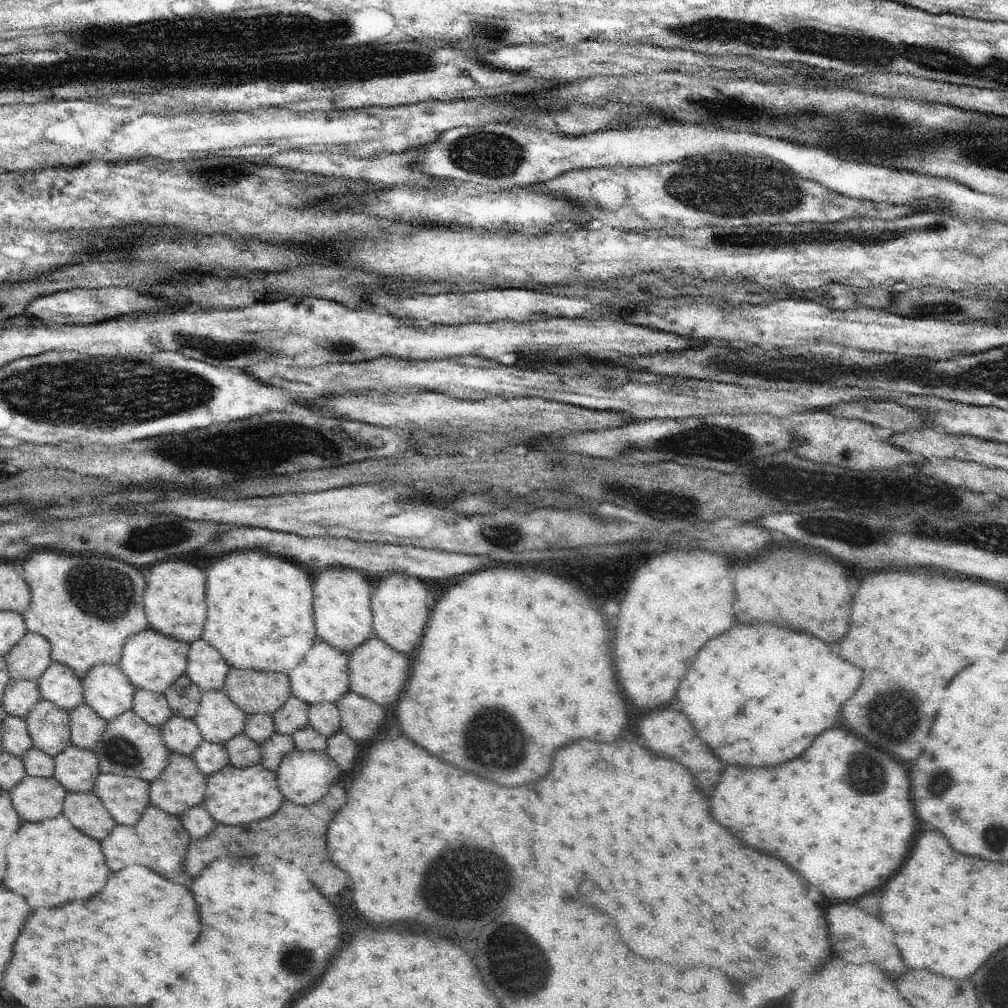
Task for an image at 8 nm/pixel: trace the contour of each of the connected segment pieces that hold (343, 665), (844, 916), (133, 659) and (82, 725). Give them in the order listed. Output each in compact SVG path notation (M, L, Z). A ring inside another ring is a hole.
M316 640L304 658L301 658L300 662L297 662L288 673L291 696L296 696L309 705L337 702L346 692L350 691L348 663L348 654L334 648L332 644Z
M842 902L842 904L836 904L830 908L828 924L830 924L830 934L832 934L830 938L834 940L834 952L840 958L844 958L846 962L852 962L852 964L876 962L878 968L882 968L890 976L902 976L906 972L906 966L892 942L892 928L882 924L878 918L862 912L858 906L854 906L850 902ZM840 922L846 926L846 928L842 928L842 934L838 928Z
M148 627L126 640L118 665L128 676L130 682L136 686L136 689L146 689L164 695L166 689L185 674L188 666L189 646L190 644L186 644L186 642L180 642L172 636L160 634Z
M84 702L71 710L69 716L71 744L93 750L96 743L101 740L108 722L102 716L98 716L92 706Z

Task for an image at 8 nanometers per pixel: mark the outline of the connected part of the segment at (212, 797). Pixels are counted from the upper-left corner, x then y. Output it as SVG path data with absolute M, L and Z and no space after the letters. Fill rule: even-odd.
M260 762L246 769L228 764L218 774L210 776L203 804L217 824L242 826L270 818L285 801L278 788L277 772L266 770Z

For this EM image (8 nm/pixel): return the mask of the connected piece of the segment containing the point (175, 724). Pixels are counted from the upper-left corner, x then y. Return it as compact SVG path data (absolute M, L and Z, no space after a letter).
M173 715L160 728L162 740L168 750L184 754L184 756L194 754L194 750L203 741L203 736L195 719Z

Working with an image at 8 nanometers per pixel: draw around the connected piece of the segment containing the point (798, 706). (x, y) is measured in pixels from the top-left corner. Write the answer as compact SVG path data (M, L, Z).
M736 624L732 630L728 630L728 634L722 634L720 638L714 638L712 642L708 642L698 658L694 660L694 664L690 666L684 682L680 684L676 698L682 704L682 712L690 718L692 728L696 730L696 734L704 740L704 744L708 744L710 750L714 750L714 754L726 762L726 764L738 764L738 766L752 766L752 768L768 768L768 766L780 766L786 764L794 758L798 758L800 754L804 754L804 750L808 750L812 746L812 742L816 740L816 736L820 736L826 728L832 728L836 724L836 718L842 710L842 706L852 698L852 694L860 688L862 684L862 670L858 666L852 666L850 662L844 662L838 658L836 654L836 644L824 644L808 634L796 634L796 632L788 632L788 630L780 630L774 626L744 626L744 624Z

